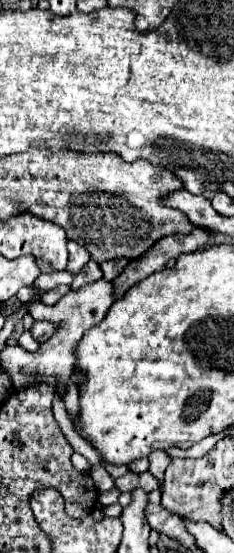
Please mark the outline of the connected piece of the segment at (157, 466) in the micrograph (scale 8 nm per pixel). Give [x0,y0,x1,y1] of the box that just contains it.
[149,450,173,490]

